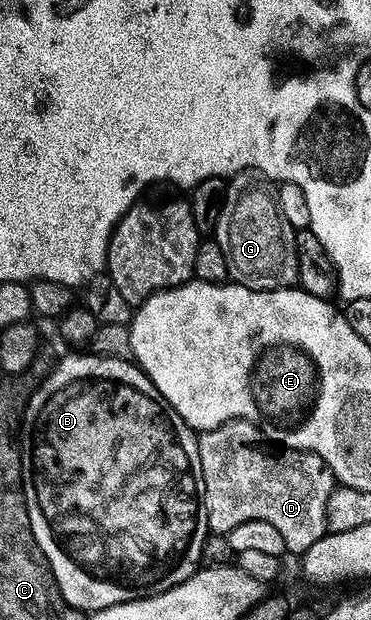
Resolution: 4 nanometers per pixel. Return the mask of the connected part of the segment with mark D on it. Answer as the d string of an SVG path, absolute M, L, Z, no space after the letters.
M234 419L231 423L201 432L198 435L198 448L211 532L228 533L236 529L236 525L244 525L244 521L268 521L268 525L273 525L280 537L284 537L284 545L290 553L307 551L316 545L316 541L320 541L322 535L327 534L326 514L336 480L332 469L328 469L326 462L315 451L275 449L264 442L264 436L255 423L243 419Z

